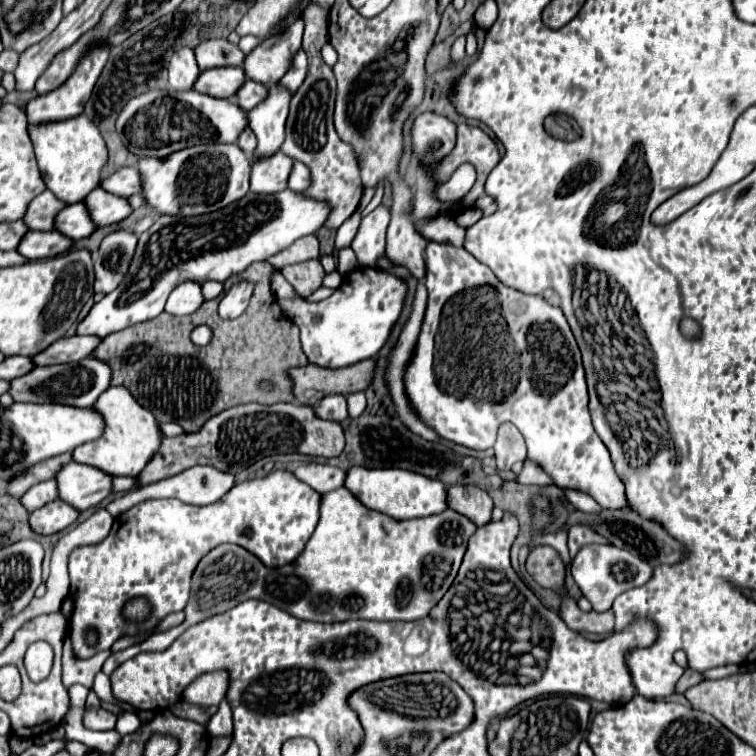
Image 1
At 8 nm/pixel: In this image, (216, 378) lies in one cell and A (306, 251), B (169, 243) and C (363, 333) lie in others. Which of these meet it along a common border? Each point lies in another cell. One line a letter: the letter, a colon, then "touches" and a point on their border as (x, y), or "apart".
A: touches (273, 264)
B: touches (134, 324)
C: touches (297, 326)

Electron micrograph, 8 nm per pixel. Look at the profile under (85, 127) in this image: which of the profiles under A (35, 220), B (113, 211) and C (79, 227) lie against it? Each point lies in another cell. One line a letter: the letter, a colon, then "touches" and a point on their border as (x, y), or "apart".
A: touches (56, 196)
B: touches (90, 192)
C: touches (75, 203)

